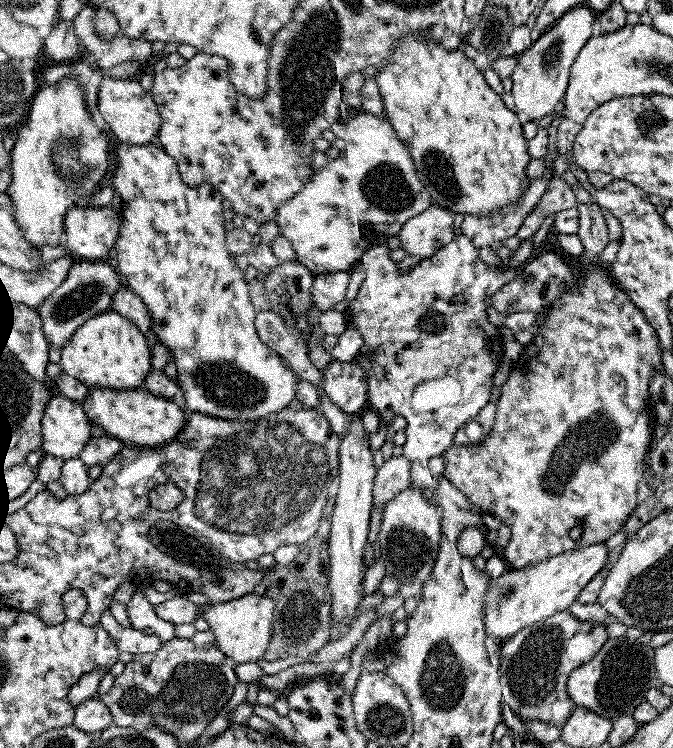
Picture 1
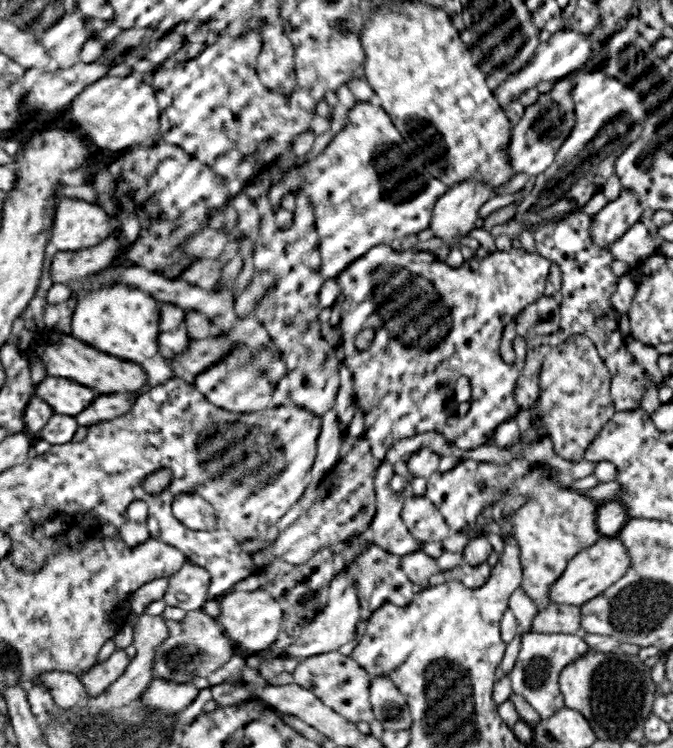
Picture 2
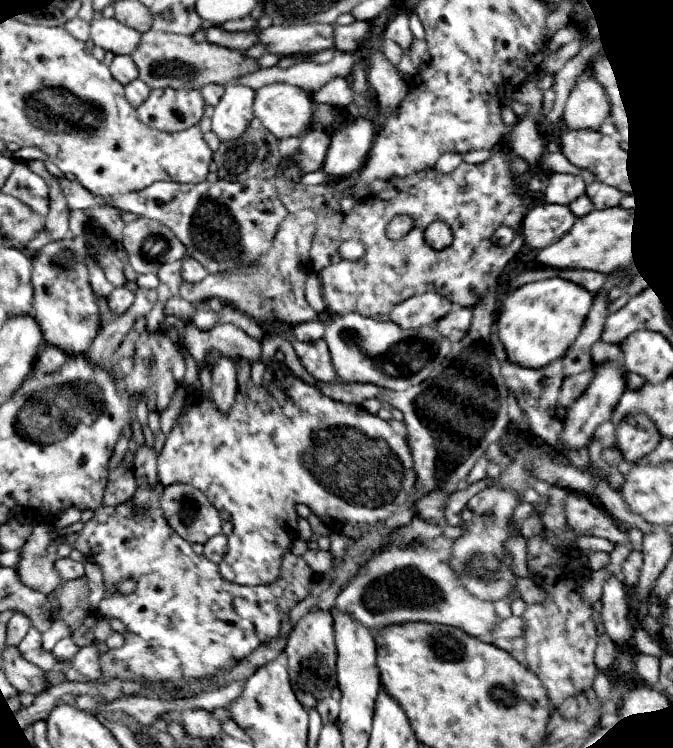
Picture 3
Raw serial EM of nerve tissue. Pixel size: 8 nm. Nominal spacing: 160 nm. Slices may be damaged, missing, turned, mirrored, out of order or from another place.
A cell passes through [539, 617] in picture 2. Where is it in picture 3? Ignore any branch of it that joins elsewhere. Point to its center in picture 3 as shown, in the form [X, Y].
[56, 227]

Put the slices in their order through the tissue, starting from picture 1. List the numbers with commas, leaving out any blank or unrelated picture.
1, 2, 3

